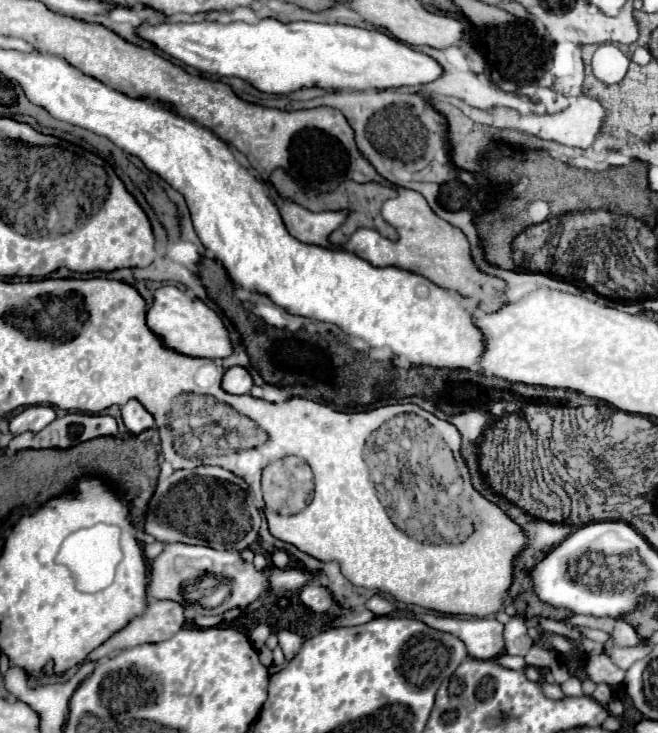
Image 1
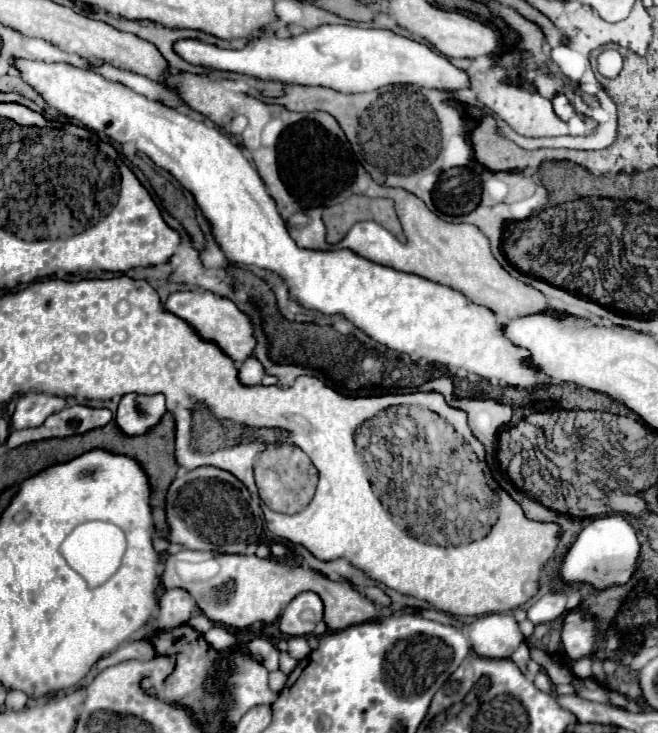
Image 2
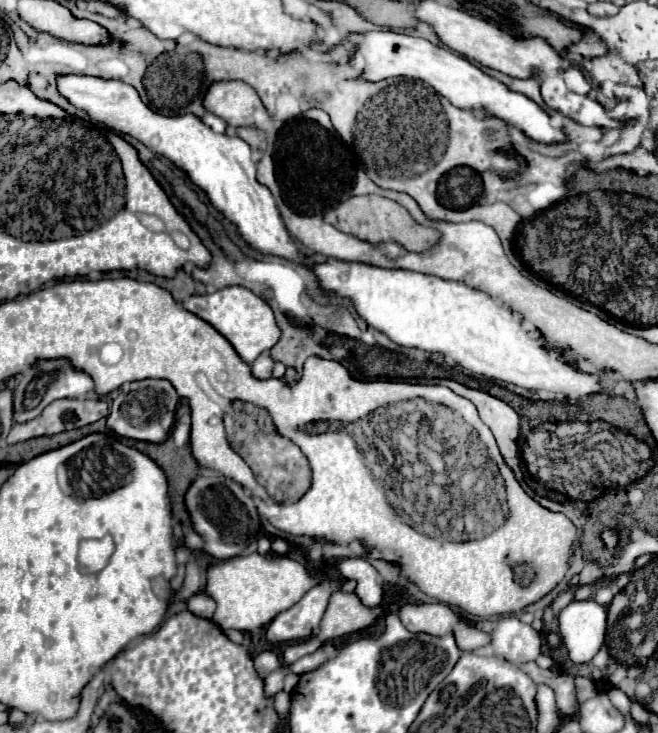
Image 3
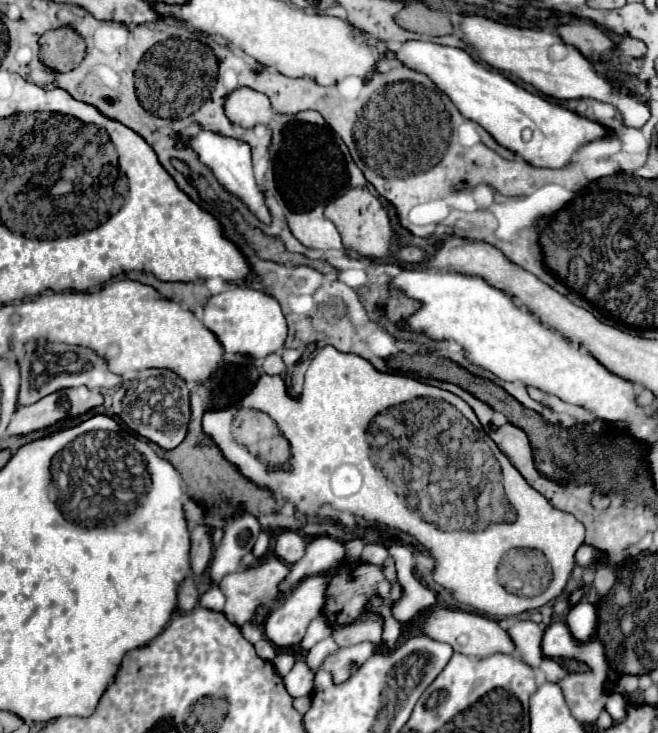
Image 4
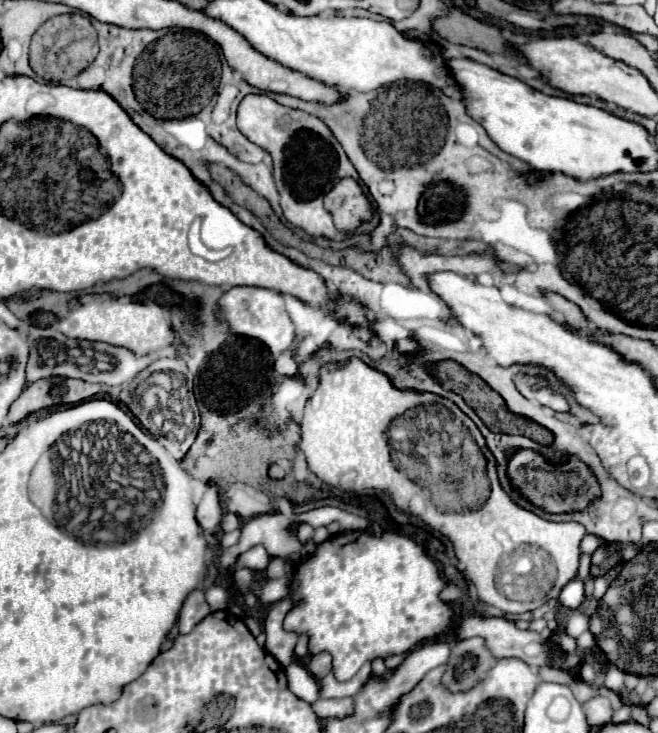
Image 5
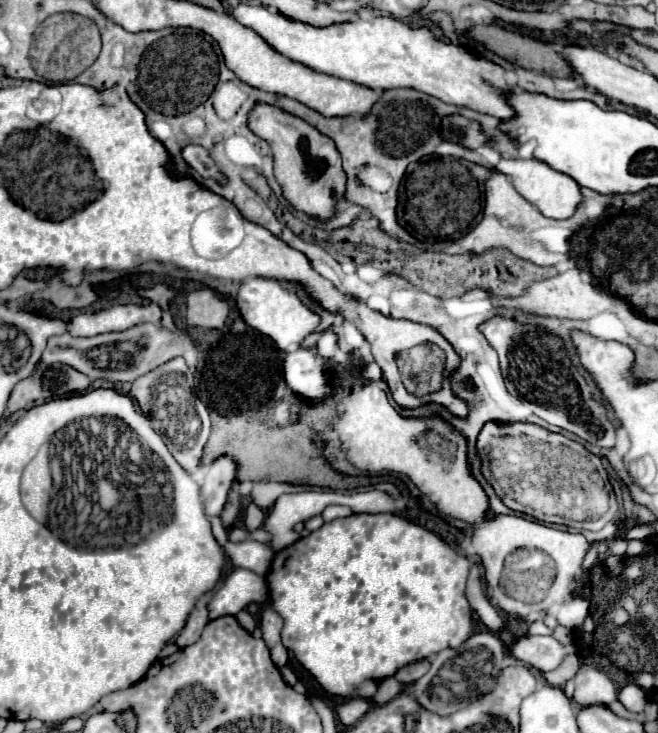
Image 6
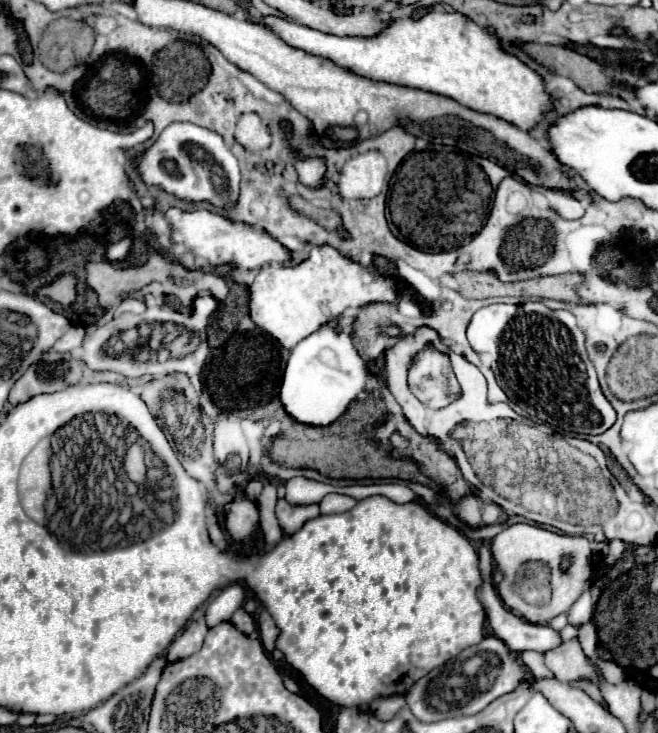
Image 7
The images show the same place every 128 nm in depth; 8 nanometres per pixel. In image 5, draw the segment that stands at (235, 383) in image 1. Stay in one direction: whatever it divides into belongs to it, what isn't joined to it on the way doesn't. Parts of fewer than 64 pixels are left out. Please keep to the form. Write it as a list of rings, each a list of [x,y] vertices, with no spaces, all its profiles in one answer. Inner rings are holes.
[[[284,352],[274,360],[274,372],[282,374],[282,376],[296,376],[298,374],[298,364],[292,356],[292,352]]]

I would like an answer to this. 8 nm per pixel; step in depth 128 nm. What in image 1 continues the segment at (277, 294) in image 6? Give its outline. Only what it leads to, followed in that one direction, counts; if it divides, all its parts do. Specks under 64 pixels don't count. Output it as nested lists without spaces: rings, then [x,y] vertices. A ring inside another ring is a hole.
[[[162,286],[154,292],[152,306],[146,312],[146,324],[166,348],[192,358],[226,358],[232,354],[232,340],[224,328],[220,316],[210,310],[204,302],[188,298],[176,286]]]

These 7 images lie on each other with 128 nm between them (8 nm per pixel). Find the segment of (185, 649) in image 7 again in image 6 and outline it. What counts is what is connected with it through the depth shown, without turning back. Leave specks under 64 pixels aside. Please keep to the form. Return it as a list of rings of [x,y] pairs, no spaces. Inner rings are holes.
[[[198,604],[198,606],[190,612],[190,616],[188,616],[188,620],[186,620],[186,626],[180,630],[180,634],[178,634],[178,638],[176,638],[176,644],[178,644],[180,648],[194,644],[194,642],[200,638],[206,622],[208,622],[208,608],[206,608],[206,604]]]

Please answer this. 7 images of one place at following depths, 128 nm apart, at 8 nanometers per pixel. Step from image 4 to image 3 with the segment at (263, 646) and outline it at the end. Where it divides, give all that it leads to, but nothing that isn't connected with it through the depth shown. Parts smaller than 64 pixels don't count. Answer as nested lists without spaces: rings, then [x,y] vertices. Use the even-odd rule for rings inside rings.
[[[262,652],[254,660],[254,668],[256,668],[256,672],[258,672],[260,678],[266,678],[270,672],[274,672],[280,666],[282,664],[280,664],[280,660],[278,660],[278,656],[274,652]]]

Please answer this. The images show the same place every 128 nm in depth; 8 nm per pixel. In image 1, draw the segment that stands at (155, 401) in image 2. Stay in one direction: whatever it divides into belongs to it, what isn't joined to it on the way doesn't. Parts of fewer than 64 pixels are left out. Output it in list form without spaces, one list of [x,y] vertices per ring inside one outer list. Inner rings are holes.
[[[130,400],[126,406],[122,406],[122,420],[132,434],[140,434],[144,430],[154,428],[152,414],[148,414],[138,400]]]

